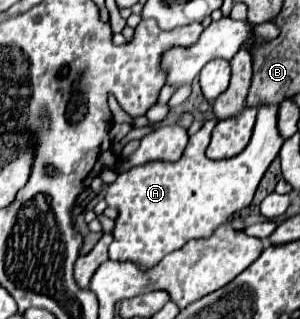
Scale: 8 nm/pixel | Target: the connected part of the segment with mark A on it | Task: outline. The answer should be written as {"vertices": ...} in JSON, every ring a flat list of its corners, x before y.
{"vertices":[[260,106,252,140,238,158,206,158,204,150,214,128,214,122,208,120,206,126,190,136,180,160,148,162,118,174,106,190,106,204,120,212,112,232,114,242,110,244,110,258,130,260,142,270,150,270,166,254,182,248,188,240,212,236,234,212,246,208,252,202,264,172,284,144,276,128,276,110,278,106]]}

